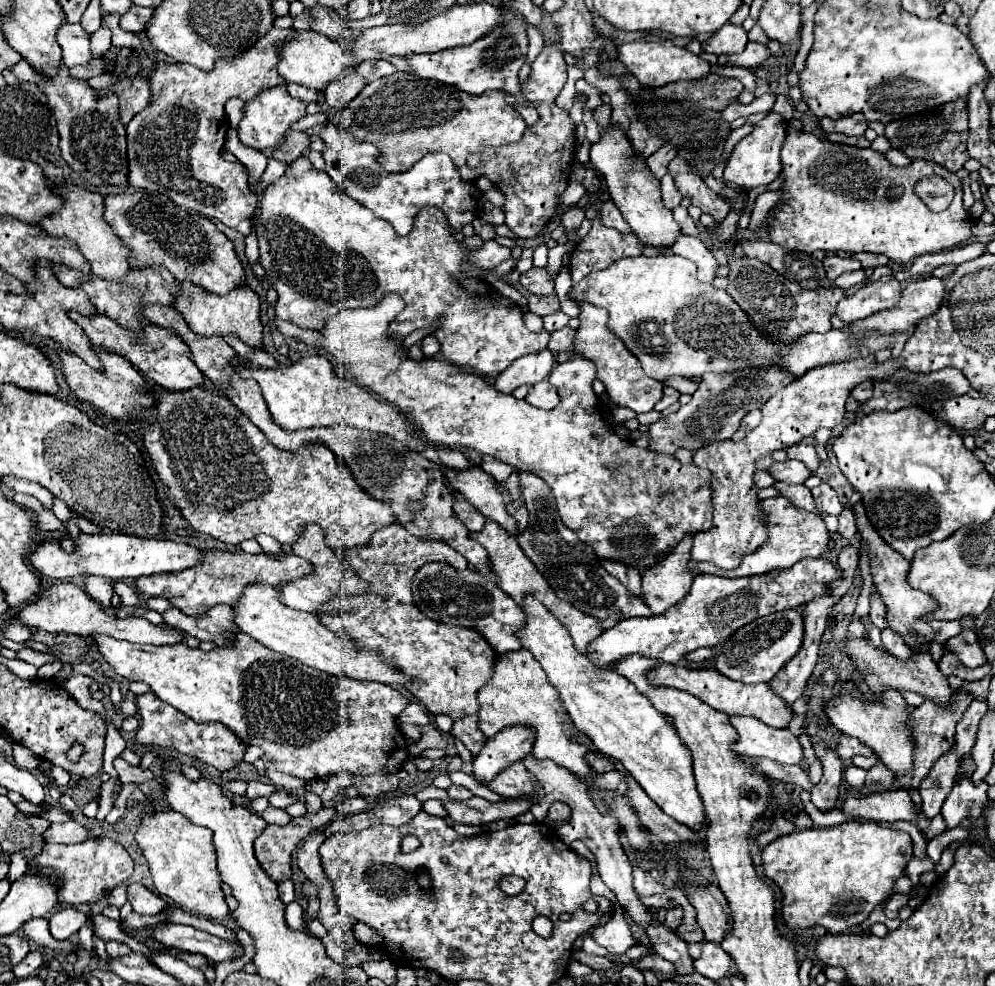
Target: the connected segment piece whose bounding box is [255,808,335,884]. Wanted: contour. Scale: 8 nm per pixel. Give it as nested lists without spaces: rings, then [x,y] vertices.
[[[323,808],[315,816],[293,818],[287,826],[267,826],[255,840],[255,856],[273,882],[291,880],[293,850],[311,832],[323,828],[335,814],[335,808]]]

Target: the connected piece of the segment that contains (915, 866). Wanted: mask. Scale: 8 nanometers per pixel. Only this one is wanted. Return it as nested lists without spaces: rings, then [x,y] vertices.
[[[928,856],[923,859],[912,857],[906,866],[906,872],[913,886],[915,887],[920,880],[920,875],[927,871],[934,870],[935,865]]]

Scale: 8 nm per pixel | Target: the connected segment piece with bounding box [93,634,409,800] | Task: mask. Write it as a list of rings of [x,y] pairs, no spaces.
[[[235,634],[235,642],[217,646],[209,652],[201,648],[189,648],[185,642],[171,646],[145,646],[115,640],[111,636],[93,636],[101,656],[115,670],[115,674],[127,680],[145,682],[157,698],[171,704],[195,722],[221,722],[231,728],[247,744],[257,744],[269,760],[269,770],[279,770],[303,780],[317,780],[329,774],[349,770],[355,774],[355,788],[361,796],[375,796],[375,800],[397,790],[399,780],[393,776],[401,770],[407,758],[407,746],[395,716],[401,708],[407,708],[409,698],[399,690],[377,684],[359,682],[351,678],[337,678],[327,672],[319,672],[301,664],[295,658],[277,654],[263,644],[255,642],[247,634]]]

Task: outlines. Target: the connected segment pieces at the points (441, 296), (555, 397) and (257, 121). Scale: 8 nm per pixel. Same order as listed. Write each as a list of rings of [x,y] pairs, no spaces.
[[[299,156],[295,162],[291,162],[285,174],[265,188],[259,202],[259,214],[255,216],[255,232],[261,250],[259,262],[279,294],[279,300],[275,304],[275,316],[297,324],[299,328],[321,330],[325,320],[335,316],[341,308],[375,306],[385,294],[395,292],[405,300],[405,308],[391,322],[391,332],[399,338],[405,338],[417,328],[441,322],[435,338],[441,342],[443,358],[479,376],[495,378],[517,358],[547,348],[547,330],[529,332],[523,324],[523,310],[513,300],[499,296],[483,280],[469,278],[461,270],[463,260],[469,260],[471,264],[481,268],[495,268],[503,260],[511,258],[509,248],[499,246],[495,240],[491,240],[485,242],[481,250],[471,254],[465,244],[459,244],[453,238],[451,230],[447,228],[445,214],[437,208],[423,208],[415,218],[411,234],[397,236],[395,230],[391,230],[389,222],[383,222],[371,210],[341,192],[329,174],[311,166],[307,156]]]
[[[543,380],[543,382],[537,382],[535,386],[531,386],[529,396],[527,396],[525,400],[527,400],[531,406],[543,408],[543,410],[553,410],[553,408],[561,402],[555,386],[553,386],[549,380]]]
[[[275,86],[271,90],[261,90],[253,100],[245,102],[243,118],[241,118],[239,128],[237,128],[239,140],[245,146],[251,146],[251,148],[257,148],[261,152],[267,152],[267,150],[275,148],[285,138],[289,126],[293,122],[297,122],[299,118],[303,118],[303,116],[305,116],[305,104],[291,98],[285,86]]]

